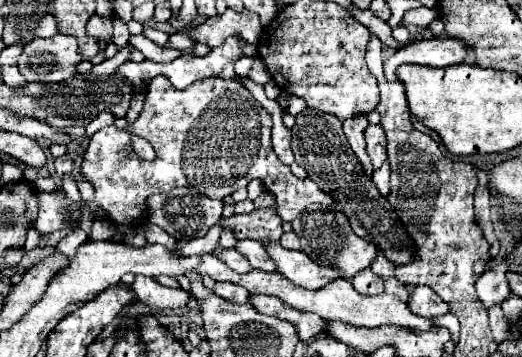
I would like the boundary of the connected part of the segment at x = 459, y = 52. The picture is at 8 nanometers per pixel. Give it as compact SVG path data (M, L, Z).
M438 37L426 41L412 41L394 51L390 59L384 61L384 75L388 81L396 81L396 69L402 63L418 63L428 67L448 67L462 63L466 57L466 47L458 39Z

